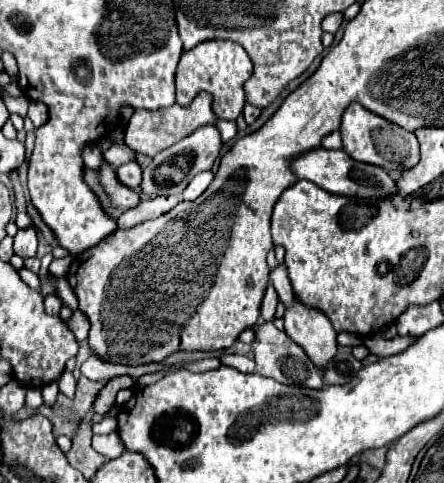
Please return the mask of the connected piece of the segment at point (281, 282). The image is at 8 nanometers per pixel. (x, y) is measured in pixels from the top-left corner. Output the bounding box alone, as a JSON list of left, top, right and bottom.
[272,263,294,307]

